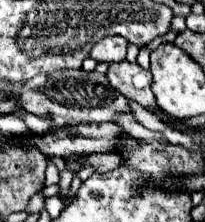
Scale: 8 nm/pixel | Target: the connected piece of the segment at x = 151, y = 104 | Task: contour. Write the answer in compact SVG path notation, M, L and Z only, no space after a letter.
M120 61L120 63L112 63L110 71L108 71L108 79L112 83L112 87L122 93L126 99L136 101L138 105L142 105L148 111L158 113L158 105L156 99L152 95L152 73L142 69L138 63L128 63L128 61Z

